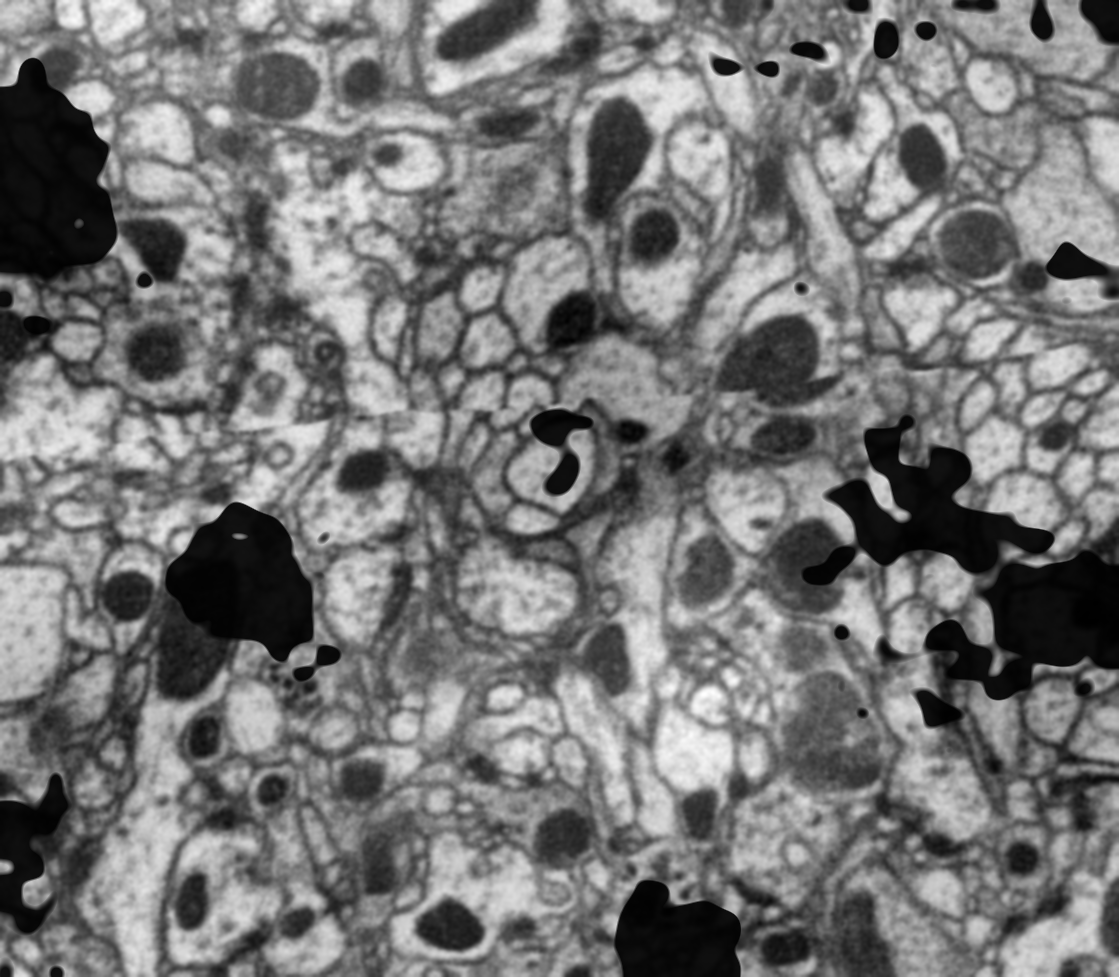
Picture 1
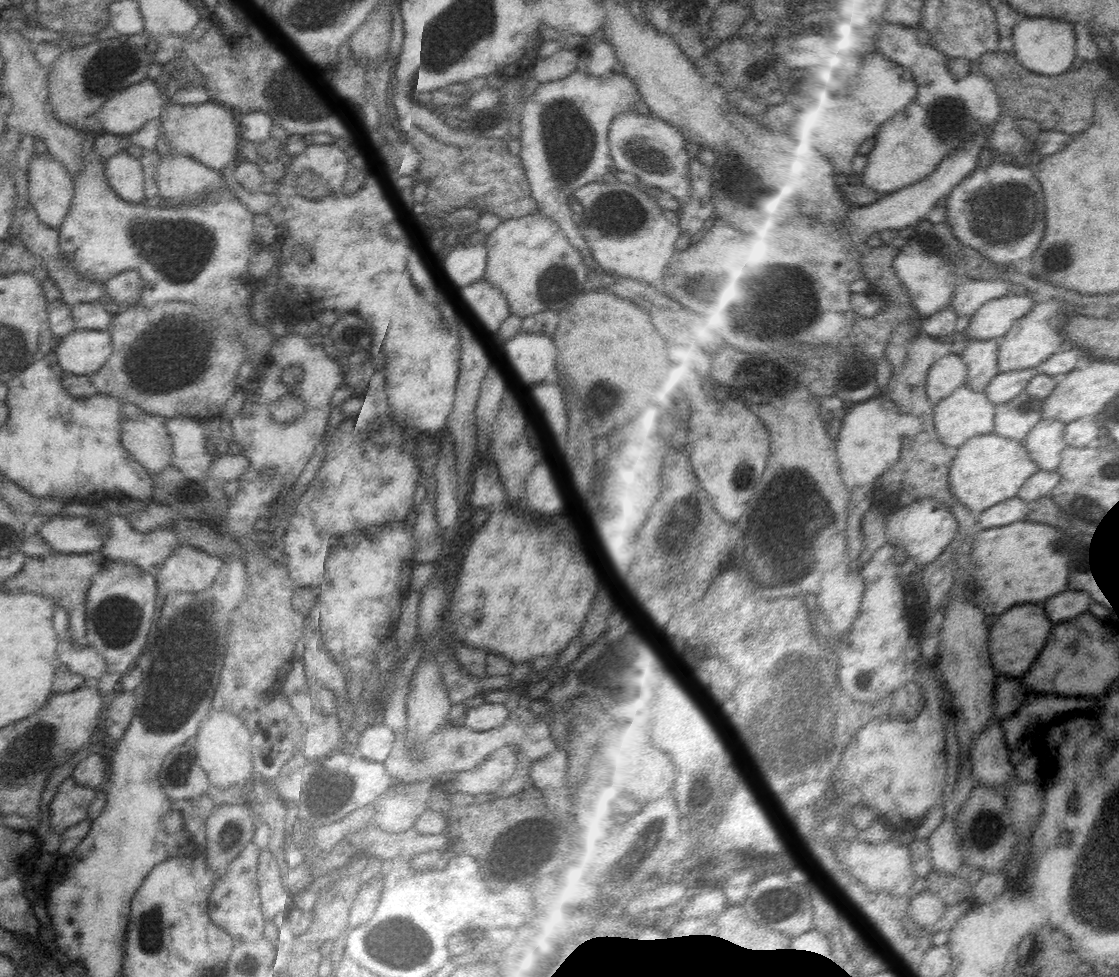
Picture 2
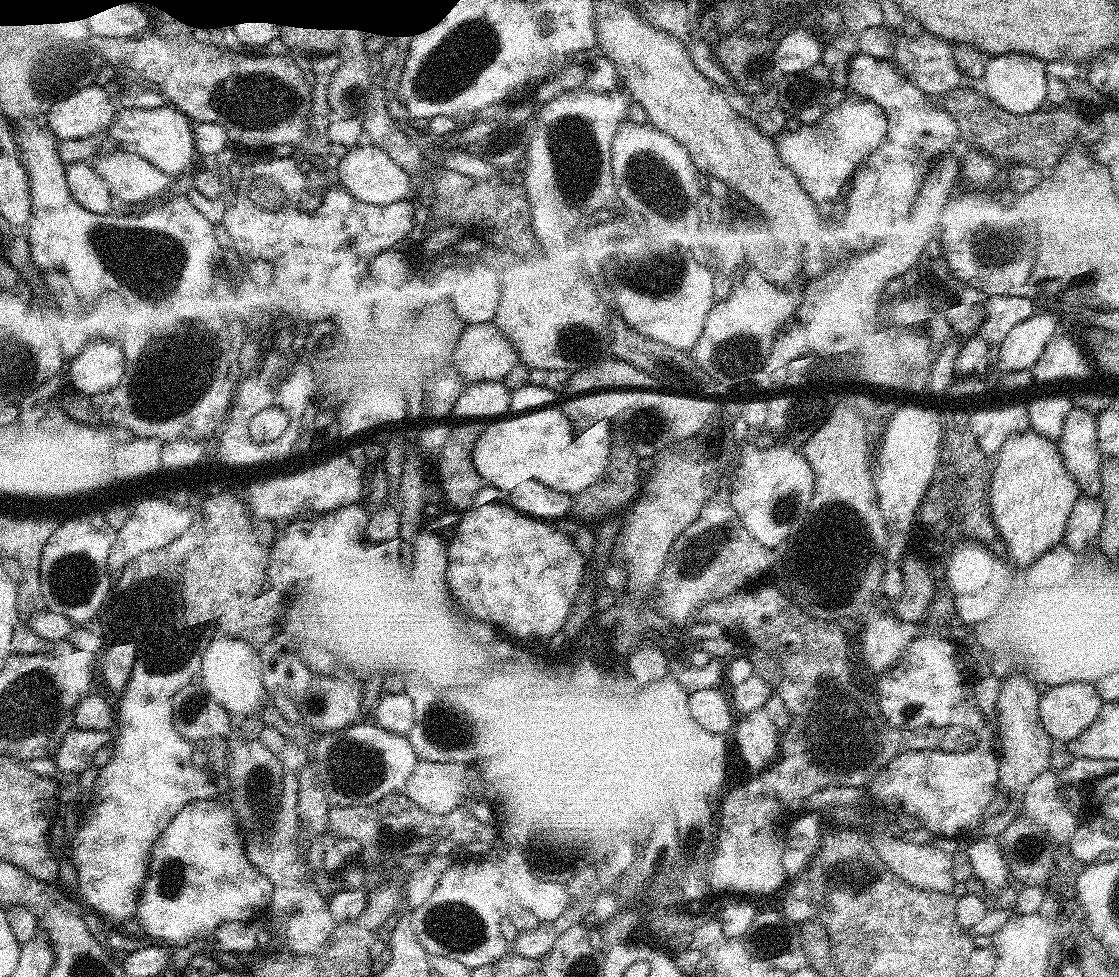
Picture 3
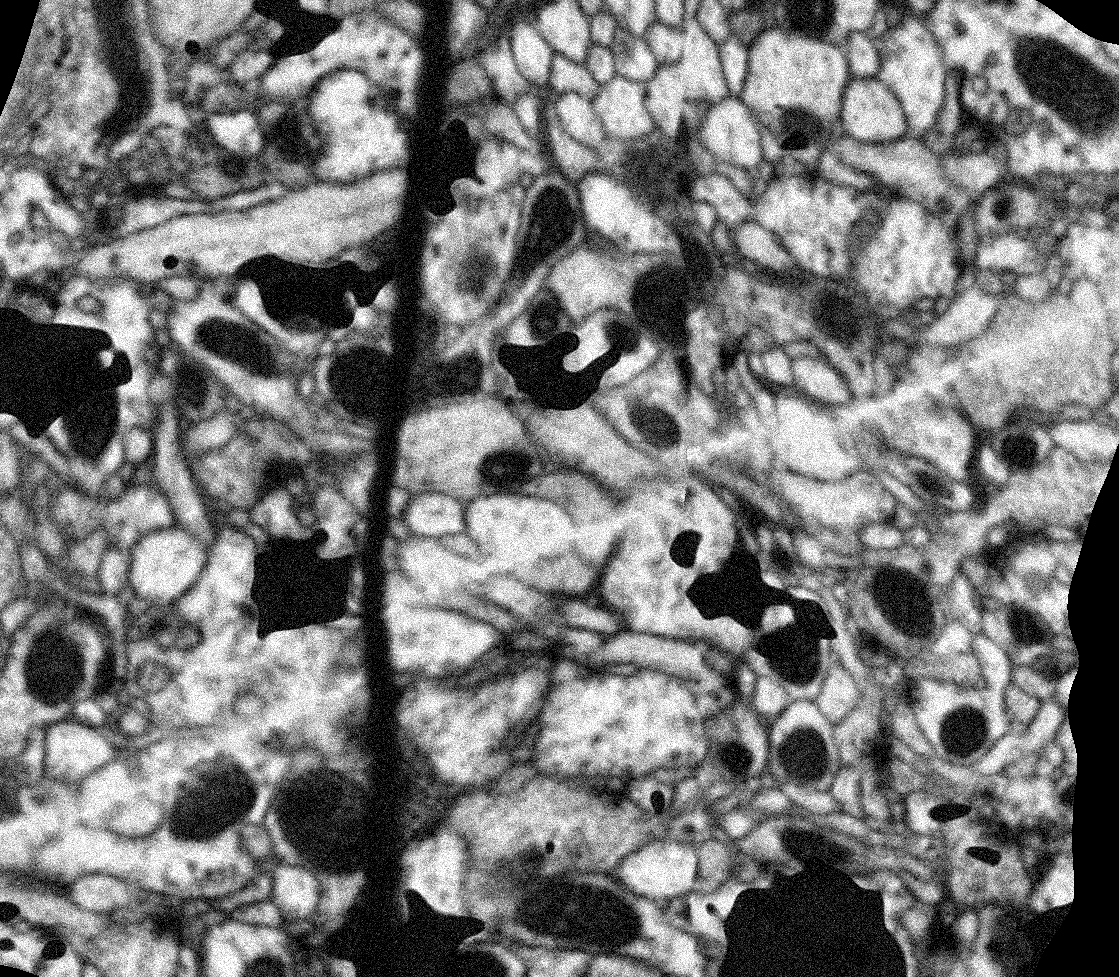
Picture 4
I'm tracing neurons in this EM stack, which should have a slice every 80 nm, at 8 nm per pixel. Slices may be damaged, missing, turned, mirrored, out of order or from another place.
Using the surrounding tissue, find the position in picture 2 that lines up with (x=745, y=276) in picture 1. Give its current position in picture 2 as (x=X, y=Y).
(x=727, y=249)

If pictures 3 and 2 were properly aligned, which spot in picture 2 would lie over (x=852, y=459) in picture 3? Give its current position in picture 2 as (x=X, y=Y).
(x=810, y=426)

